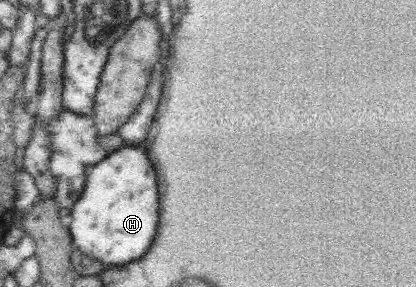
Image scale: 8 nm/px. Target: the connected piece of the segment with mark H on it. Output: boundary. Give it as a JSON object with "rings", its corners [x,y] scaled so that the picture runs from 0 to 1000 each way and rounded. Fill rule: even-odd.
{"rings":[[[344,502],[293,505],[236,571],[216,578],[202,662],[171,725],[168,753],[163,791],[175,857],[188,857],[209,899],[245,913],[250,934],[339,902],[365,854],[380,780],[380,638],[370,575],[356,551]]]}

